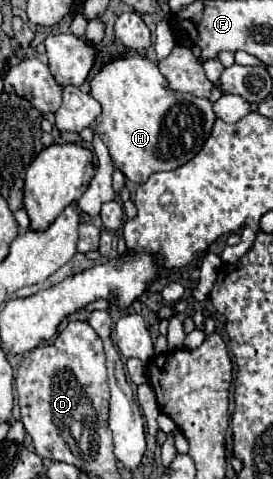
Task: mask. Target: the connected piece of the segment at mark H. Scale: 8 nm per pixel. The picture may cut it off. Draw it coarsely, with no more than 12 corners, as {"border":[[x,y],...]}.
{"border":[[115,52],[93,130],[135,184],[175,170],[217,120],[157,64]]}

